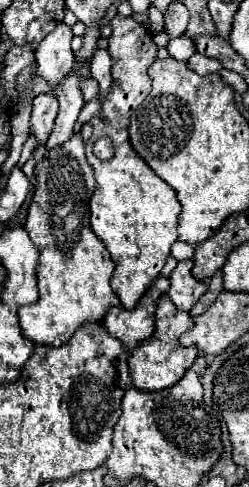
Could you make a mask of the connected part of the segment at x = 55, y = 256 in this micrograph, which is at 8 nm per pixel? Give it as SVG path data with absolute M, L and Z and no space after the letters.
M74 132L72 138L56 148L50 148L48 156L42 158L34 168L34 194L28 204L28 214L24 228L28 230L32 242L40 250L40 268L36 272L38 278L38 300L34 304L26 304L18 308L20 326L28 340L36 344L52 344L60 346L68 340L82 322L100 320L106 316L112 304L120 306L116 292L110 288L110 278L114 272L114 262L104 242L94 236L90 228L90 212L88 200L94 192L94 168L88 164L84 156L84 140L80 132Z

